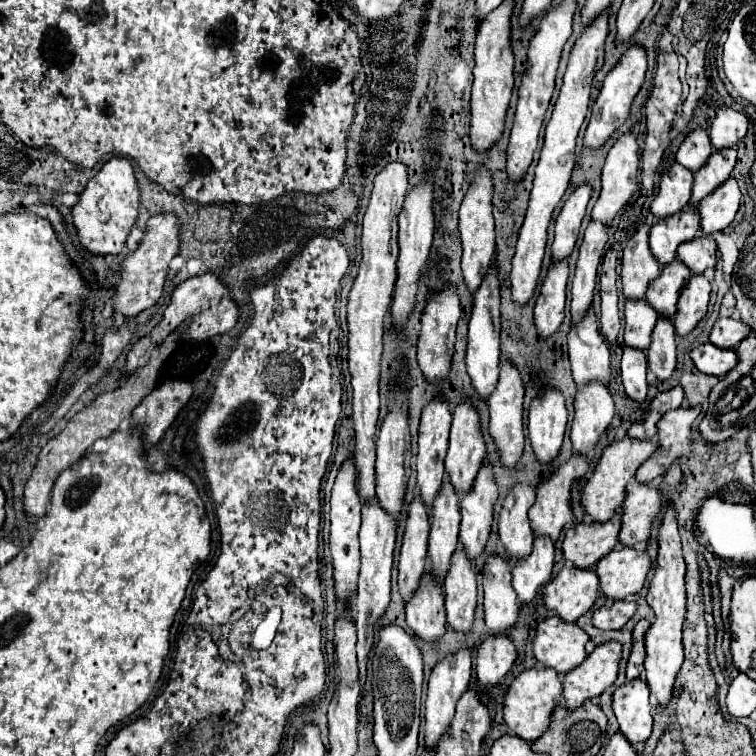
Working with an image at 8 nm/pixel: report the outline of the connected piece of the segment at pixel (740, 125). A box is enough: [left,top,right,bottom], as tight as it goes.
[710,105,748,149]

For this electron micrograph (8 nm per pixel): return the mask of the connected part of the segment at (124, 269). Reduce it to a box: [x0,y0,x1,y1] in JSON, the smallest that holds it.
[112,213,180,317]

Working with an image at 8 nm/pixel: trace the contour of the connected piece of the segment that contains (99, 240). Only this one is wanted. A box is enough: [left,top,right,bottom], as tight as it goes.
[72,157,138,255]

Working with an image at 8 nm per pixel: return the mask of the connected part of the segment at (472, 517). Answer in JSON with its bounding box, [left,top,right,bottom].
[460,461,498,559]

